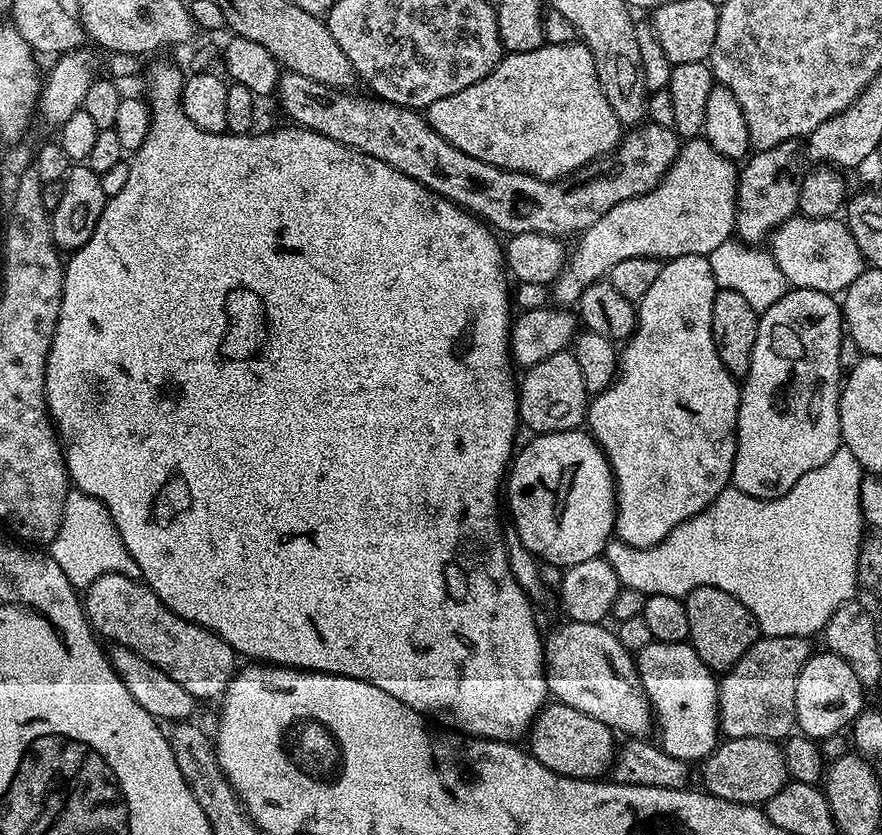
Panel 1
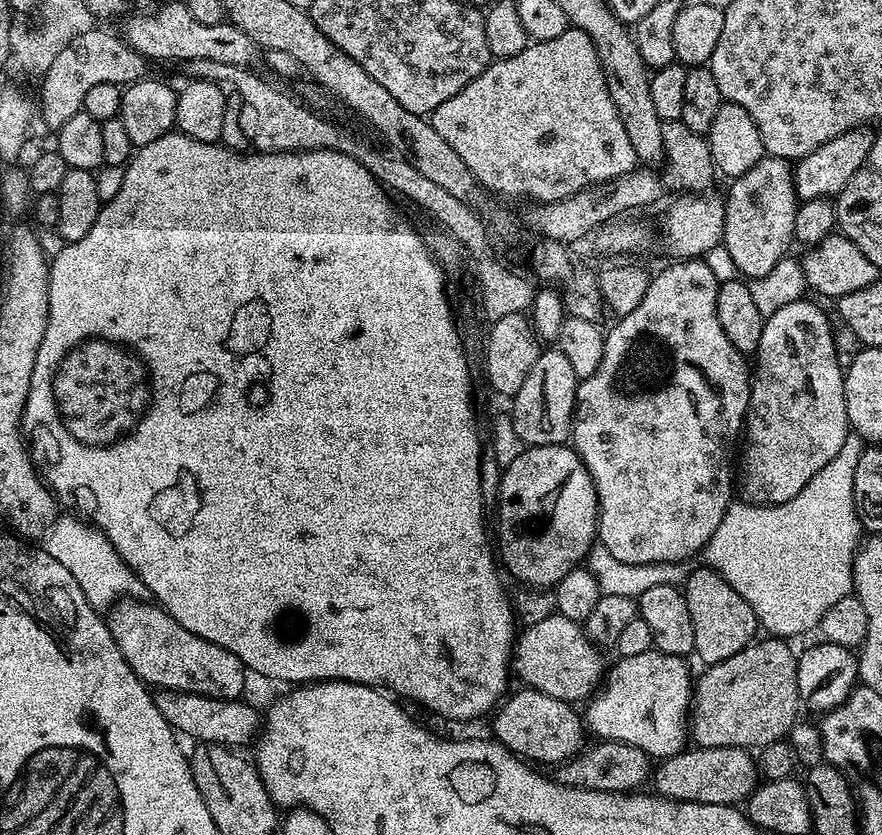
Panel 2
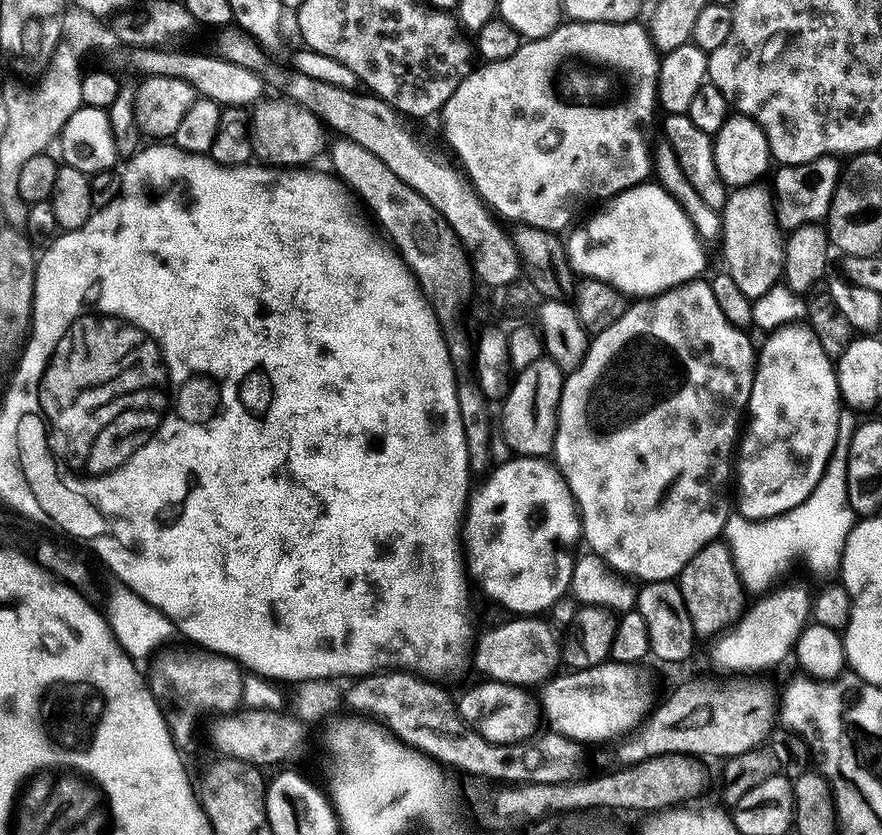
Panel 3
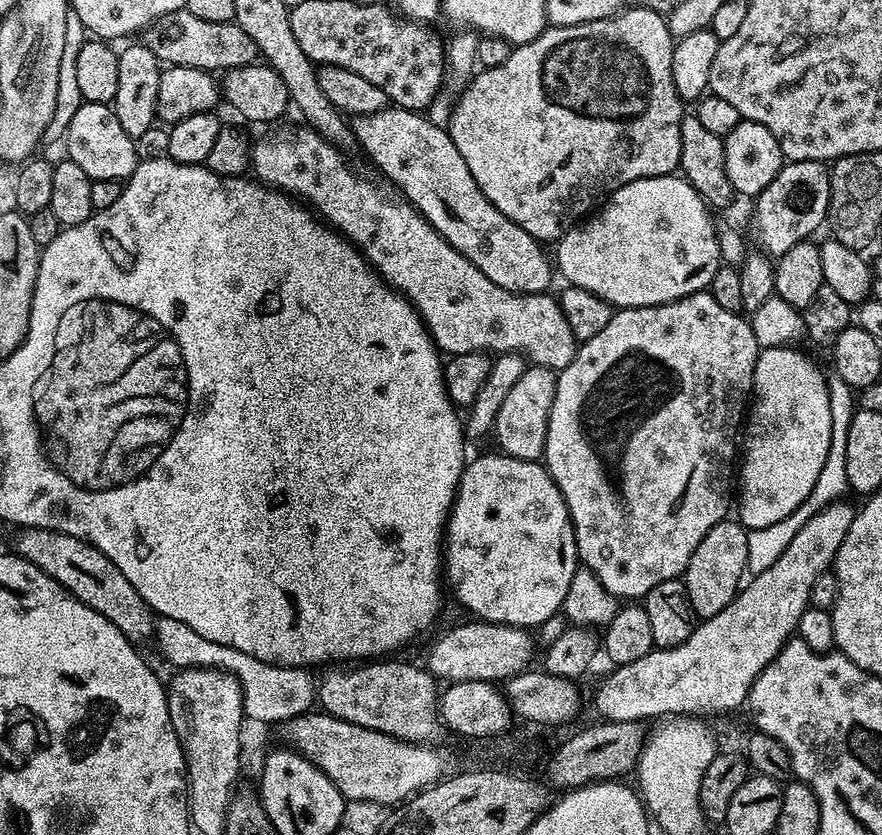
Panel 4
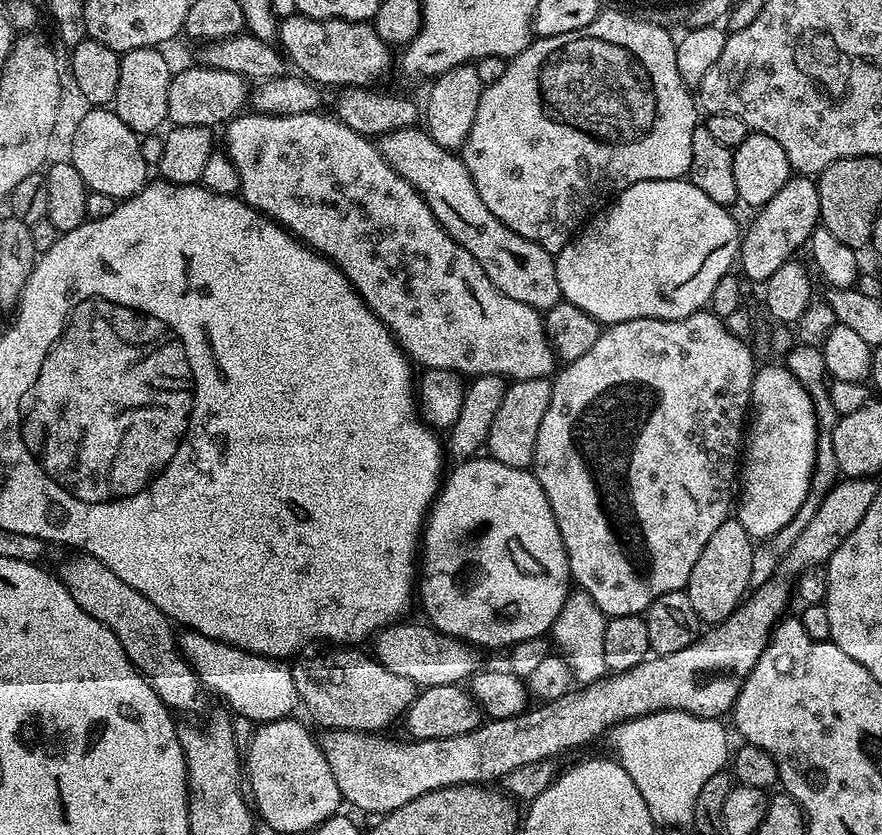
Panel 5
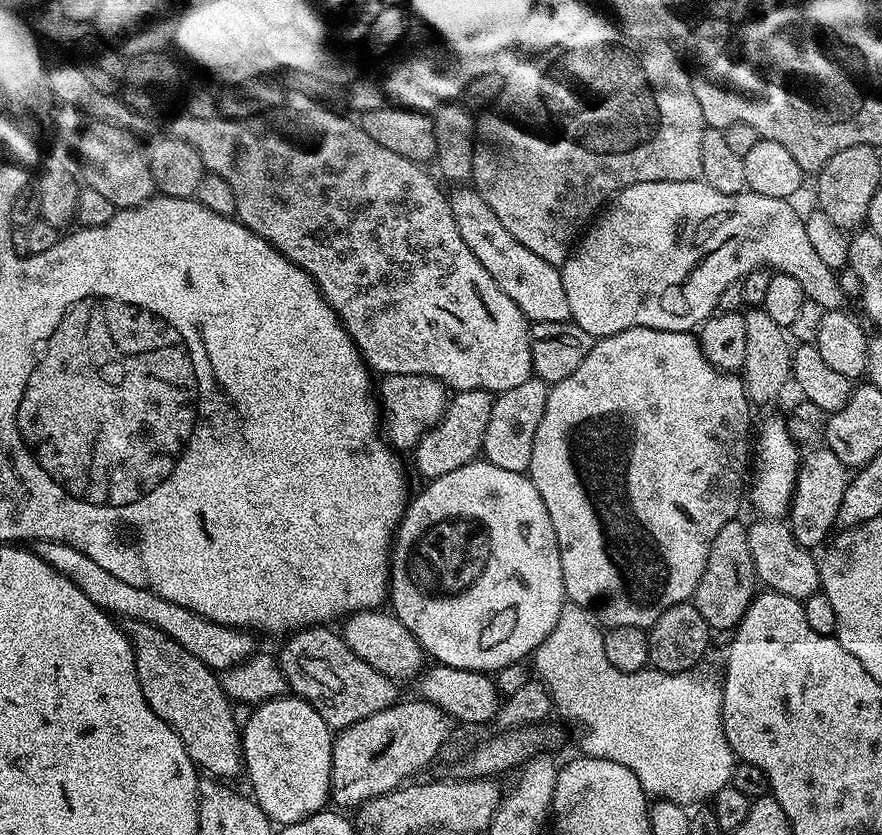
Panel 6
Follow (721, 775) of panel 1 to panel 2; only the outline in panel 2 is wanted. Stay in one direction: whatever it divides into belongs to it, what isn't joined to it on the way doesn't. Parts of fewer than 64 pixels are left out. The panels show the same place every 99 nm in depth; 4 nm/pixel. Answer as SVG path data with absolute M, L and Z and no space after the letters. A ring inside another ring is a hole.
M692 746L683 752L661 759L657 764L660 765L657 768L655 765L654 768L655 791L668 800L736 806L747 801L752 791L758 787L758 764L753 753L747 748Z

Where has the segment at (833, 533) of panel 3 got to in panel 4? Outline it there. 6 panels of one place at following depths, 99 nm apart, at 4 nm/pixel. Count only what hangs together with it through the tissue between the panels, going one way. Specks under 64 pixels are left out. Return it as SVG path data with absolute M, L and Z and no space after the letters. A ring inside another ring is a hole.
M835 374L829 375L827 381L830 400L830 454L826 454L826 466L822 466L822 474L818 474L818 482L814 482L814 490L806 498L806 502L802 502L802 506L798 506L798 510L794 510L794 514L782 518L782 522L778 522L774 526L754 528L749 531L746 565L749 573L755 574L769 568L778 558L778 554L782 554L782 550L786 550L786 546L790 546L790 538L794 538L794 534L798 534L798 530L802 530L802 526L806 526L806 522L810 518L814 518L828 504L837 503L843 497L840 495L849 491L846 478L846 438L854 411L854 389Z

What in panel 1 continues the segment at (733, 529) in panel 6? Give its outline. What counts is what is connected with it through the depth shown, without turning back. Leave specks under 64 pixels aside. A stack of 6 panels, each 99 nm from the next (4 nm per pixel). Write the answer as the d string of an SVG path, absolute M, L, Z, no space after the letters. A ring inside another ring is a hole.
M698 586L689 596L683 597L683 602L686 606L686 618L690 618L688 640L698 654L698 658L702 658L702 662L707 668L712 669L713 673L727 672L729 668L739 662L742 654L746 654L746 650L750 650L750 646L754 646L756 640L761 639L762 633L756 625L754 614L749 608L742 606L742 602L738 602L738 598L726 594L726 590L718 590L714 586Z

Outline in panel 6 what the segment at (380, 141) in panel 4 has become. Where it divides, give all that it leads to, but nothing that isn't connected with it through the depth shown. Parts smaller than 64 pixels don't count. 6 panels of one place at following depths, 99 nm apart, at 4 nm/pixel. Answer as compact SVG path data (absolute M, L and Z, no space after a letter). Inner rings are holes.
M460 186L451 193L448 205L456 225L460 227L462 242L474 250L474 258L486 266L486 274L502 286L502 294L506 294L522 310L522 314L530 322L545 320L546 322L562 322L571 320L570 302L566 302L566 290L562 286L560 268L546 262L546 258L538 258L534 250L526 250L502 222L498 216L472 186Z

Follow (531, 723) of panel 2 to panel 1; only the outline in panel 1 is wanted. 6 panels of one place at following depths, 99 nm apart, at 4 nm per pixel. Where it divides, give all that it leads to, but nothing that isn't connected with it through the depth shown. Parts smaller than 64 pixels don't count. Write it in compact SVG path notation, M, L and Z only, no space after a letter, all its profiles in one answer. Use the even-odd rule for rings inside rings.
M559 702L545 703L532 722L527 740L533 758L542 762L542 766L554 770L560 776L579 780L601 779L611 769L612 758L618 747L612 729L598 722L598 718L590 718L590 714L582 714L582 710L574 710L574 706Z

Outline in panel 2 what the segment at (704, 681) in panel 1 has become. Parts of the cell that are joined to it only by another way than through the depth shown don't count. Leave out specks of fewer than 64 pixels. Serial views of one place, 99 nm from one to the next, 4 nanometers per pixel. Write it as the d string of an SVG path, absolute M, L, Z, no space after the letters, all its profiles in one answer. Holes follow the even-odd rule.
M653 650L615 662L617 664L613 668L611 665L603 681L600 700L587 701L587 731L600 740L617 740L638 746L650 758L667 758L685 751L684 739L687 741L690 736L686 721L690 716L694 687L693 673L688 673L689 661L682 656Z

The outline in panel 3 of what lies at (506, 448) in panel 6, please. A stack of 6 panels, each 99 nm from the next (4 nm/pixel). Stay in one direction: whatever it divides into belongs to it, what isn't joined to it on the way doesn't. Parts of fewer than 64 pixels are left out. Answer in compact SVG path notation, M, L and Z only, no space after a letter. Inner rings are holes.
M541 358L519 369L511 381L508 395L502 401L500 432L516 456L548 458L556 447L556 423L565 373L553 360Z

